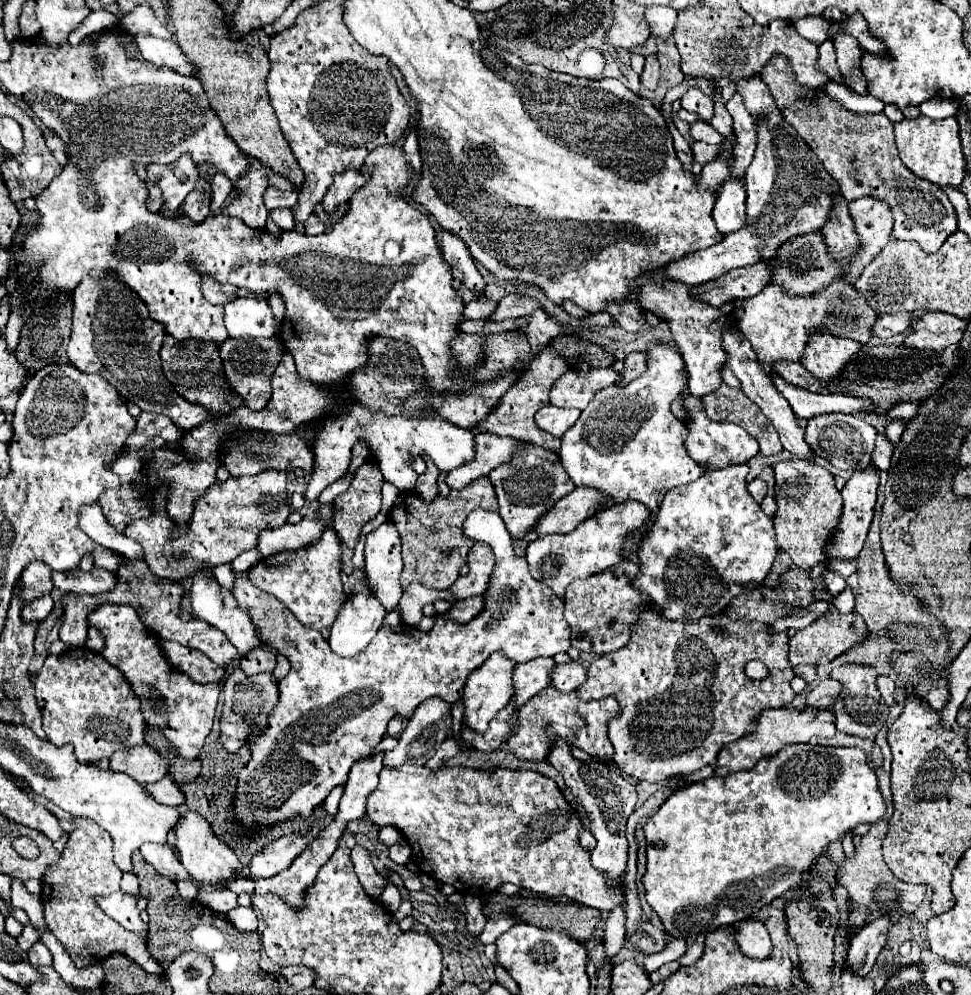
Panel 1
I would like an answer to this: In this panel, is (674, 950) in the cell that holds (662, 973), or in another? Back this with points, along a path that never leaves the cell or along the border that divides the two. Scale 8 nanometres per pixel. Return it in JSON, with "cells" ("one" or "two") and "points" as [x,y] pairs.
{"cells":"two","points":[[649,974],[651,974],[653,971],[656,971],[659,967],[661,967],[661,965],[665,965],[665,963],[671,961],[678,961]]}

